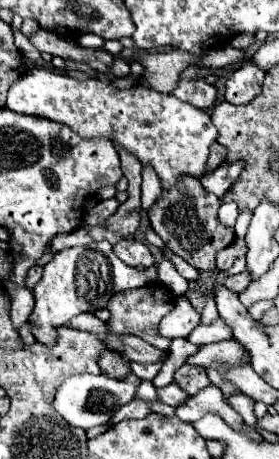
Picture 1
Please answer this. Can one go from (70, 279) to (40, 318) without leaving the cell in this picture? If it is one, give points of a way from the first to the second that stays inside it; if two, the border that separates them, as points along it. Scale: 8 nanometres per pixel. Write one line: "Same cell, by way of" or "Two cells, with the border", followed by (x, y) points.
Same cell, by way of (49, 317)

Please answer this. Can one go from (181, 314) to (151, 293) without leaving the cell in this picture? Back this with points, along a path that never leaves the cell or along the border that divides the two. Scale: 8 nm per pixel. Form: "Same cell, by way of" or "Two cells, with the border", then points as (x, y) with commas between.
Two cells, with the border (171, 341), (170, 339), (164, 338), (159, 333), (159, 325), (161, 320), (173, 310), (177, 297)

